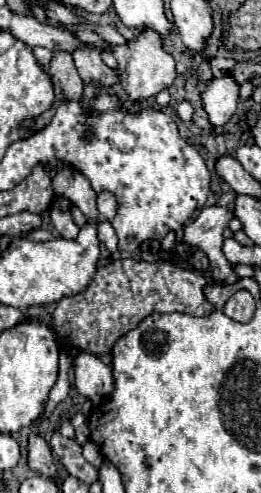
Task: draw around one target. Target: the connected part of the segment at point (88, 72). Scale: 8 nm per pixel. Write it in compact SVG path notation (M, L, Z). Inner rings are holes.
M82 43L72 51L72 57L82 81L94 85L114 85L118 81L118 75L102 63L100 51L94 45Z

